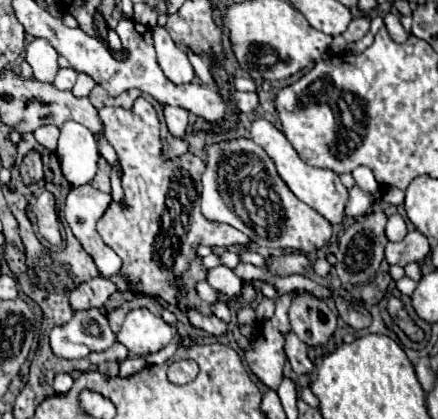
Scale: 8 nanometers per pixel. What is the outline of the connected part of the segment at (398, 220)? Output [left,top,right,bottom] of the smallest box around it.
[386,213,406,239]

